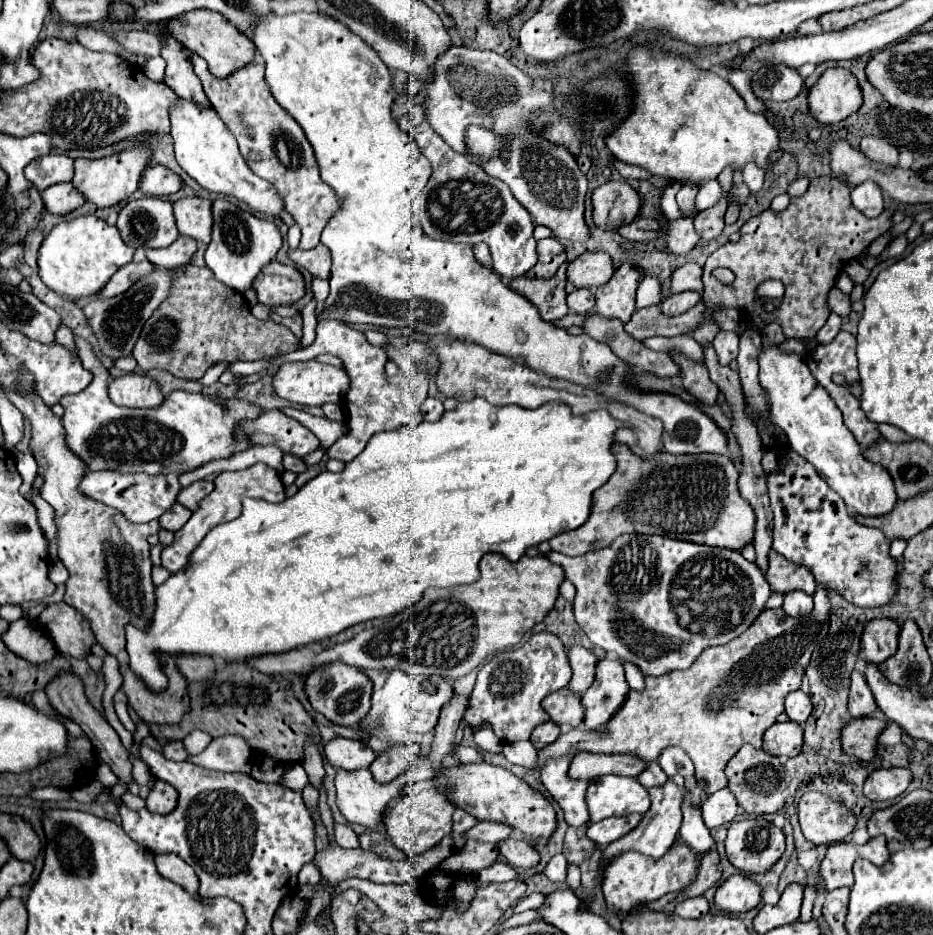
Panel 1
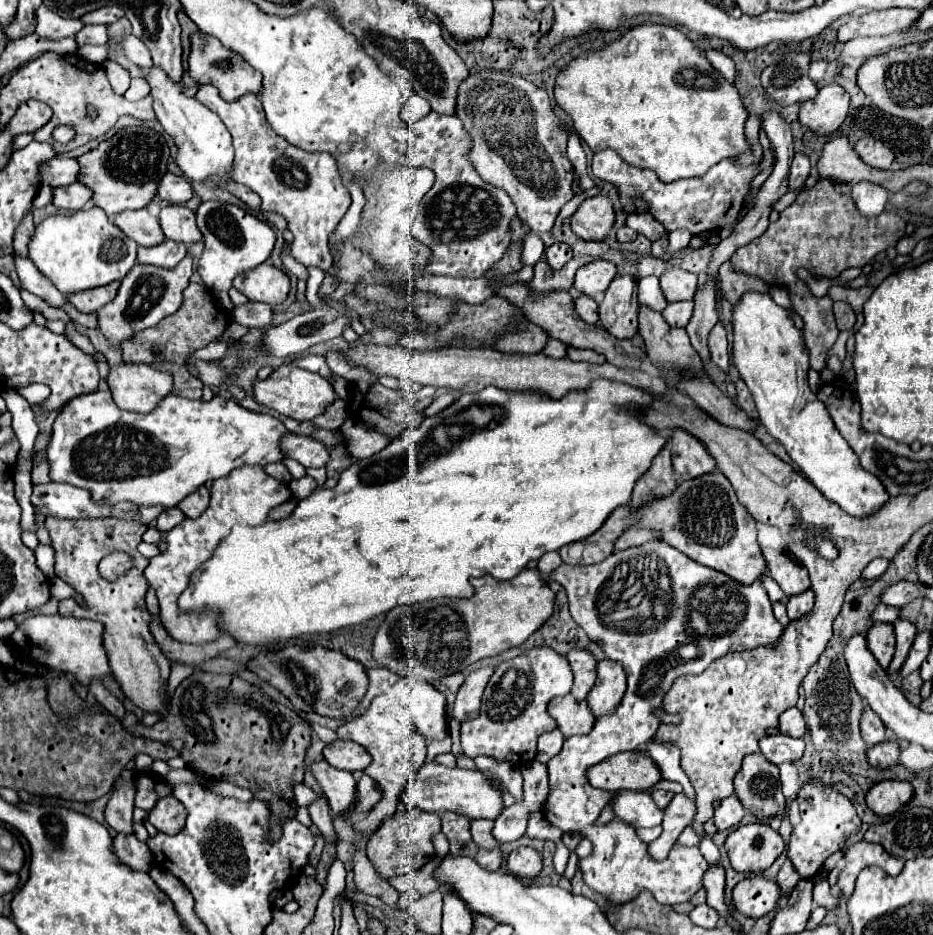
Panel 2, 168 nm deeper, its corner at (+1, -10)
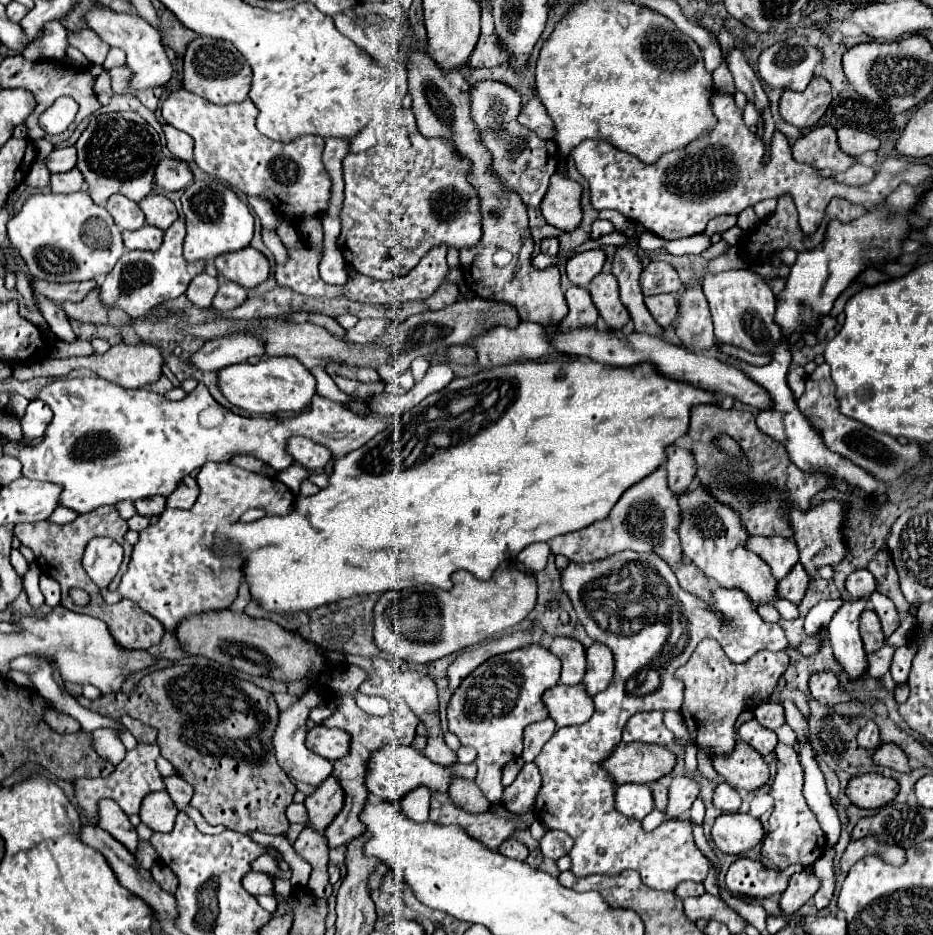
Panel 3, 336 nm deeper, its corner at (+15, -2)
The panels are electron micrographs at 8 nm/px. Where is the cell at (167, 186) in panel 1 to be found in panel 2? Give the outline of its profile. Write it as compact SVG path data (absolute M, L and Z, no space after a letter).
M167 173L157 187L157 197L167 203L185 203L191 199L191 185L187 179Z

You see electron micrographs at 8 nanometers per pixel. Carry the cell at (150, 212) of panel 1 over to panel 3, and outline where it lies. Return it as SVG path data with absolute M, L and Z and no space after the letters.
M111 195L107 201L107 211L115 219L115 225L125 231L125 229L139 229L145 225L145 215L139 209L139 205L125 195Z

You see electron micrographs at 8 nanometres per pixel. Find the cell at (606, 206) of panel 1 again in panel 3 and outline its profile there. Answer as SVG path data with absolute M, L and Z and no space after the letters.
M555 171L539 209L549 225L561 231L577 229L581 223L581 185Z

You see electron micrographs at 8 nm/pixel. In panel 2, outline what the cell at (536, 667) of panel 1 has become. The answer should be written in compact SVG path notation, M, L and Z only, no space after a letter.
M533 647L523 655L503 661L491 675L481 701L481 715L473 721L461 723L461 747L467 757L491 755L501 761L529 763L537 753L539 735L553 731L555 719L547 713L547 703L553 697L571 691L573 673L563 655L551 647Z

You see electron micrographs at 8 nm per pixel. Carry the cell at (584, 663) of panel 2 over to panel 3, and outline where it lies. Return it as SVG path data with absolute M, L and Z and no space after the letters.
M555 637L549 645L549 651L557 655L563 663L561 669L561 683L577 685L583 681L585 675L585 649L577 639L571 637Z

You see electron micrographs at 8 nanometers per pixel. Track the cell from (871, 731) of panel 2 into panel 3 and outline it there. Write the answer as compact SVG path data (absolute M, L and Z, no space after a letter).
M869 721L857 735L857 741L863 749L869 749L869 751L875 751L883 741L881 741L881 733L879 733L879 727L875 721Z

